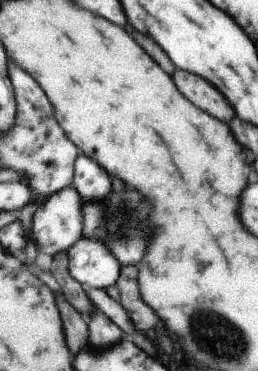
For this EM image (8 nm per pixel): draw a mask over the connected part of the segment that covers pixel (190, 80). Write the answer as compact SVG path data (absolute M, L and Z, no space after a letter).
M175 69L173 83L177 83L177 91L181 91L181 95L185 95L185 99L189 99L195 107L201 107L201 111L205 111L207 115L213 115L215 119L221 119L226 124L235 117L235 109L232 104L208 80L205 81L197 75Z

